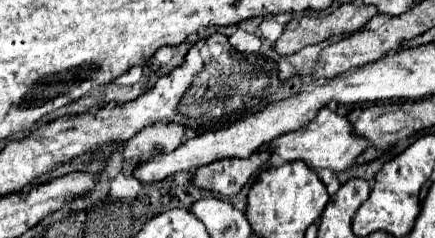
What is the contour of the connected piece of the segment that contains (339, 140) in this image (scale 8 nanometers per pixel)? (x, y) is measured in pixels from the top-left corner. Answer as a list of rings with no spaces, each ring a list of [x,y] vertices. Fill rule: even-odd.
[[[322,107],[312,121],[308,121],[304,127],[284,133],[276,137],[274,141],[274,153],[282,157],[282,161],[304,161],[314,169],[324,169],[330,167],[334,171],[344,171],[354,165],[356,157],[362,155],[372,143],[354,133],[352,123],[348,121],[346,115],[340,115],[332,111],[330,107]]]

